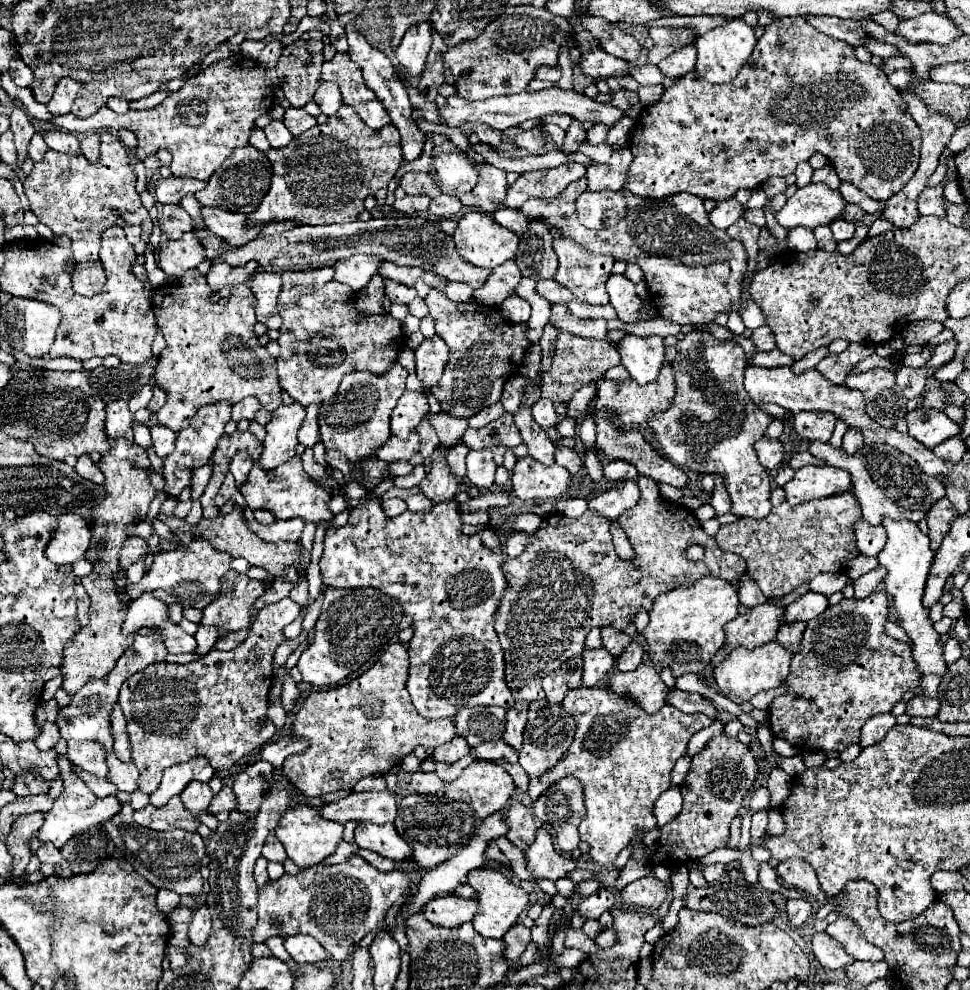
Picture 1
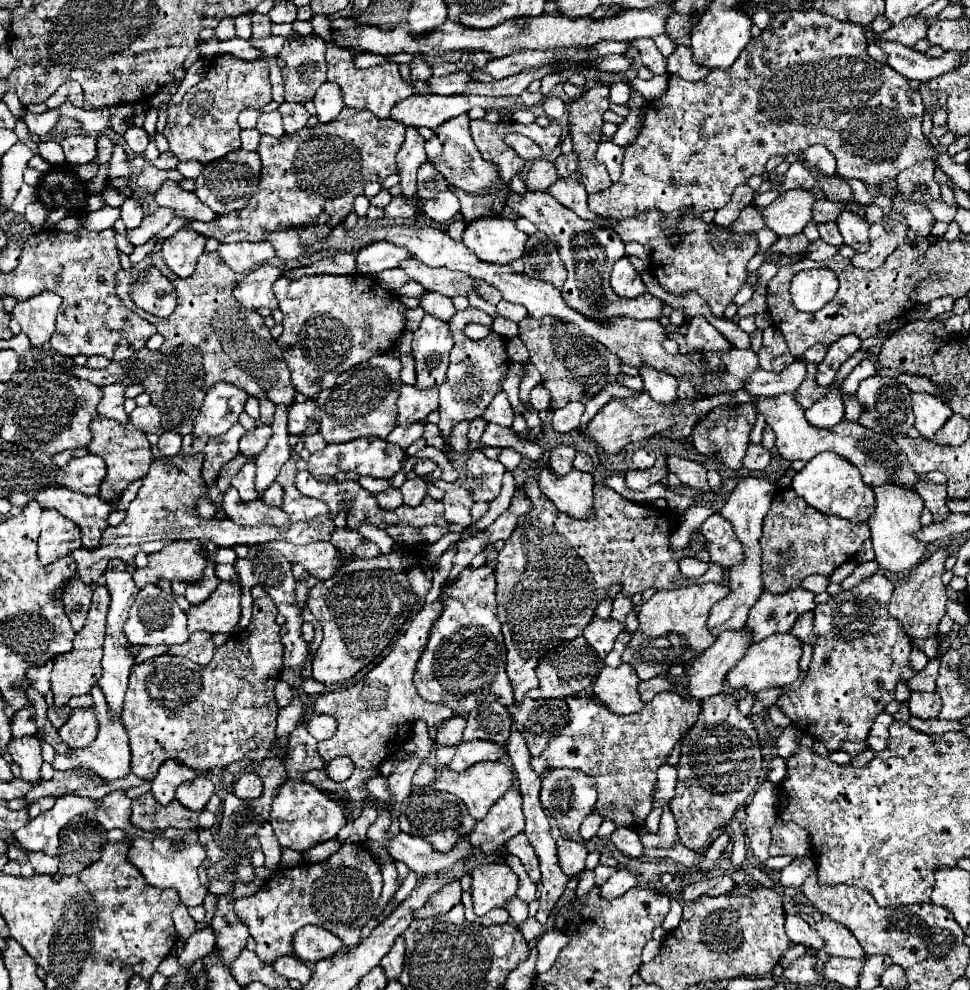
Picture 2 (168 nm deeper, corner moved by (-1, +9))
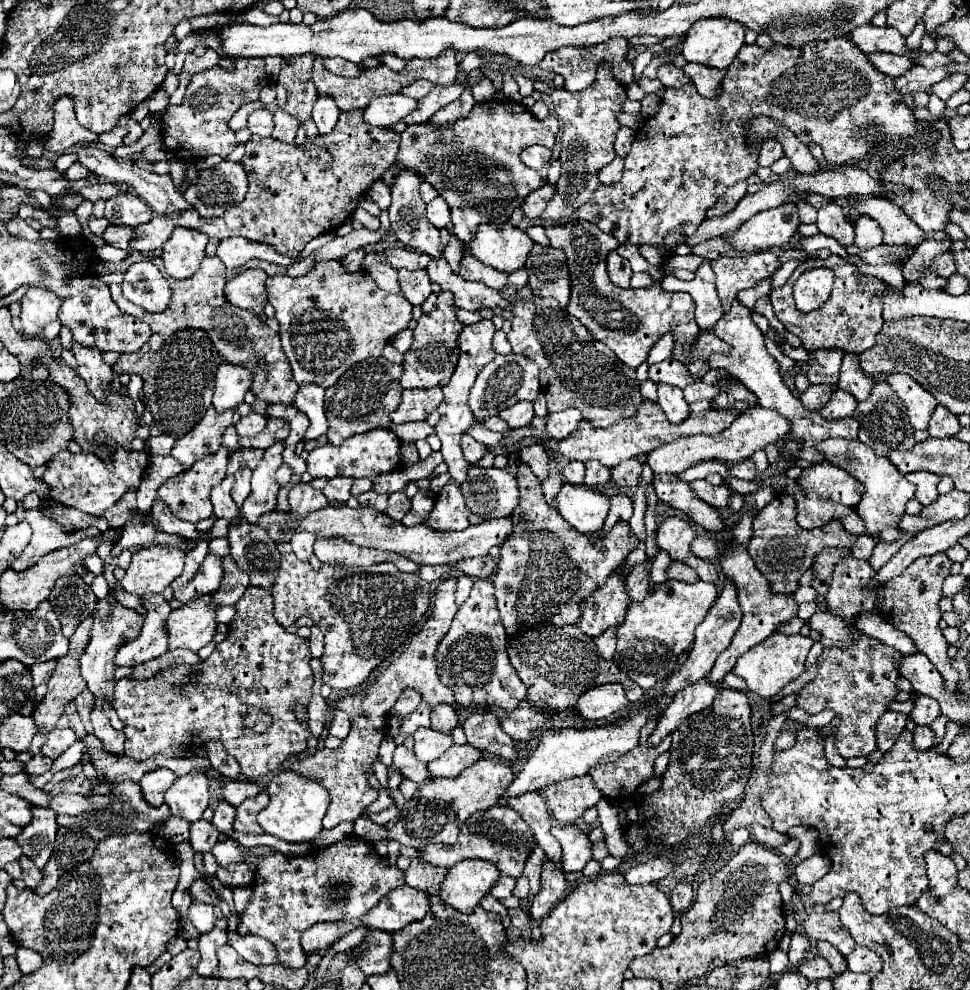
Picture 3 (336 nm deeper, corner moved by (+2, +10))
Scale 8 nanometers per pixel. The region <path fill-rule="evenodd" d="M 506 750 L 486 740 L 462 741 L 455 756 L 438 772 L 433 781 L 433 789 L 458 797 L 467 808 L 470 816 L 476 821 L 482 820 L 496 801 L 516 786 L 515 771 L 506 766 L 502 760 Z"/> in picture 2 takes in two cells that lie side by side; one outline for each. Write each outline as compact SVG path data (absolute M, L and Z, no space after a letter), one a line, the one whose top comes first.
M486 740L462 741L458 745L455 756L445 765L453 772L464 772L483 761L502 760L506 750Z
M483 761L475 764L464 772L453 772L448 767L444 767L433 781L433 789L442 793L449 793L458 797L467 808L470 816L476 821L482 820L489 812L496 801L508 791L516 786L515 771L504 762Z

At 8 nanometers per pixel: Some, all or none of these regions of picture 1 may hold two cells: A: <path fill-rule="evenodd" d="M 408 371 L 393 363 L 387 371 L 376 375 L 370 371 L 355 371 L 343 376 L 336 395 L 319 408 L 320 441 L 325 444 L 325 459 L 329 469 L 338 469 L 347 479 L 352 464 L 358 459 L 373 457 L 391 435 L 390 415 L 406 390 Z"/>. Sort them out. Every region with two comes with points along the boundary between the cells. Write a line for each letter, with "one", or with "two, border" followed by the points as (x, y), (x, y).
A: one

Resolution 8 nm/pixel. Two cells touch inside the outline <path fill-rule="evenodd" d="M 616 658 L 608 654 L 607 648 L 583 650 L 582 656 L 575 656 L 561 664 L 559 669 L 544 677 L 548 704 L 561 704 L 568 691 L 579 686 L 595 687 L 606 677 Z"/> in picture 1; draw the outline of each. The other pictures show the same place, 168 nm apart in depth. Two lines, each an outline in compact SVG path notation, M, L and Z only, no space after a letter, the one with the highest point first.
M598 647L594 650L583 650L582 686L595 687L606 677L616 658L608 654L607 648Z
M575 656L561 664L559 669L544 677L542 689L545 689L548 704L561 704L568 691L582 686L583 658Z

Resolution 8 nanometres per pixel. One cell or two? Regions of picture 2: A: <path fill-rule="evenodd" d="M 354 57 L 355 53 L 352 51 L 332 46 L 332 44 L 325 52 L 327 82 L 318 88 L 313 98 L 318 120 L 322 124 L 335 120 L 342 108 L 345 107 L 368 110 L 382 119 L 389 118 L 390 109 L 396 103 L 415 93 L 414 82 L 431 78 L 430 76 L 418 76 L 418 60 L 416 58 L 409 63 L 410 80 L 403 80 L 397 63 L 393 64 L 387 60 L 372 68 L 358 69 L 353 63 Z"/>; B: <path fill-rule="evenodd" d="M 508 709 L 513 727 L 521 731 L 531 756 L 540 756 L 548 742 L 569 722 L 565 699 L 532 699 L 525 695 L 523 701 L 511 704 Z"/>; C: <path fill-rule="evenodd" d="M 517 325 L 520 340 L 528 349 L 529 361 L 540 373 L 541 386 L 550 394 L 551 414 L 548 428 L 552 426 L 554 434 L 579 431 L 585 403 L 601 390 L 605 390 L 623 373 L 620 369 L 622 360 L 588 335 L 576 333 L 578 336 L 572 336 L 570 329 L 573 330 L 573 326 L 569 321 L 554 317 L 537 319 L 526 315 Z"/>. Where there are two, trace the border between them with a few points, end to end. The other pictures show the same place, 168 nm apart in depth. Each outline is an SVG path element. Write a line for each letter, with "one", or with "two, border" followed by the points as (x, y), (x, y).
A: two, border (327, 81), (334, 82), (338, 86), (345, 106)
B: one
C: two, border (584, 403), (578, 400), (568, 401), (551, 412)

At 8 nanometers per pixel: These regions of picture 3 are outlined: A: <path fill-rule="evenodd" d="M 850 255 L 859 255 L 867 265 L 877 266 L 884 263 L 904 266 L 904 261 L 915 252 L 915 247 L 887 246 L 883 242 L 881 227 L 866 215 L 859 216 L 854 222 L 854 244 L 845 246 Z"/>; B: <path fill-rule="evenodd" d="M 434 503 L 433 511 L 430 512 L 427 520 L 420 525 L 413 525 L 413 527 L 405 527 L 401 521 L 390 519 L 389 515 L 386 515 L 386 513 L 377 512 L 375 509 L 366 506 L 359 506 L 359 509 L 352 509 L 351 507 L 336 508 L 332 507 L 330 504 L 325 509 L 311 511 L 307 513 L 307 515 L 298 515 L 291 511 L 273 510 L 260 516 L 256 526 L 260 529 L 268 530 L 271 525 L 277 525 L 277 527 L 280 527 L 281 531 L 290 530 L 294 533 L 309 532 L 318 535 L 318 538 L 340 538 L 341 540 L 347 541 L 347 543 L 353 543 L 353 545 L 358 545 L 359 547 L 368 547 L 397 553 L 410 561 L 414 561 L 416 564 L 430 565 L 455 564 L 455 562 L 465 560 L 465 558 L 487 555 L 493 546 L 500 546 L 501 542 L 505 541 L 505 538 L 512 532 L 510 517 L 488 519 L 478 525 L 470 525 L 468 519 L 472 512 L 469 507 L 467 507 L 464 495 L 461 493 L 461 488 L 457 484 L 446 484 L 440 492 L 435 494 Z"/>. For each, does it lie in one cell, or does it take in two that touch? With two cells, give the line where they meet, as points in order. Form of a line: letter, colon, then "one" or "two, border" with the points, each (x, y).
A: two, border (853, 244), (862, 250), (876, 247), (881, 243), (883, 244)
B: two, border (424, 521), (427, 525), (441, 530), (461, 530), (469, 525)

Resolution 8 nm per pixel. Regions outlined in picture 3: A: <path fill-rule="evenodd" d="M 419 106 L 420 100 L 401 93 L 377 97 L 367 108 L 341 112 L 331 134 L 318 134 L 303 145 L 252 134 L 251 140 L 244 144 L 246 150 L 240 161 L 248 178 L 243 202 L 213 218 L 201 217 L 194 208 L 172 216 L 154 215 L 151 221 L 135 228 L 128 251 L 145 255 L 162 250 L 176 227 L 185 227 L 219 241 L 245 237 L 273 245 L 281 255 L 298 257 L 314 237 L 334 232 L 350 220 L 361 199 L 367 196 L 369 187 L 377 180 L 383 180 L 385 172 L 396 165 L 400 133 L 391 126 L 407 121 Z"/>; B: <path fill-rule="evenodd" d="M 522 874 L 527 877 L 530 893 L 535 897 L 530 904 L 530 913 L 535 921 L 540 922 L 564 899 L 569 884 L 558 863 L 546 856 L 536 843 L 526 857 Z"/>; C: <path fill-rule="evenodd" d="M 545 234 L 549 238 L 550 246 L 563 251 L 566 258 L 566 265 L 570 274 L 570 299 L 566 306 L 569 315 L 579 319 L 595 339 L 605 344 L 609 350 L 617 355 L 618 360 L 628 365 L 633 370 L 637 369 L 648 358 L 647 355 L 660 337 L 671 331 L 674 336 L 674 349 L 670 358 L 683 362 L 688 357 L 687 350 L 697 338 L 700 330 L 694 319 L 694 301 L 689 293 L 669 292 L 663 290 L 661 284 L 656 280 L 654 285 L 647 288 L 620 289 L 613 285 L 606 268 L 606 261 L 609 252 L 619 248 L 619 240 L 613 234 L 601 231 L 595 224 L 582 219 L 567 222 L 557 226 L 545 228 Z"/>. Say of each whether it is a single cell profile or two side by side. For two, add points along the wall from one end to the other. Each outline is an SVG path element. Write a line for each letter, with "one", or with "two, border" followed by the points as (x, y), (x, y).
A: two, border (364, 108), (363, 119), (366, 122), (376, 126), (390, 127)
B: two, border (545, 855), (541, 862), (539, 888), (535, 895)
C: one

